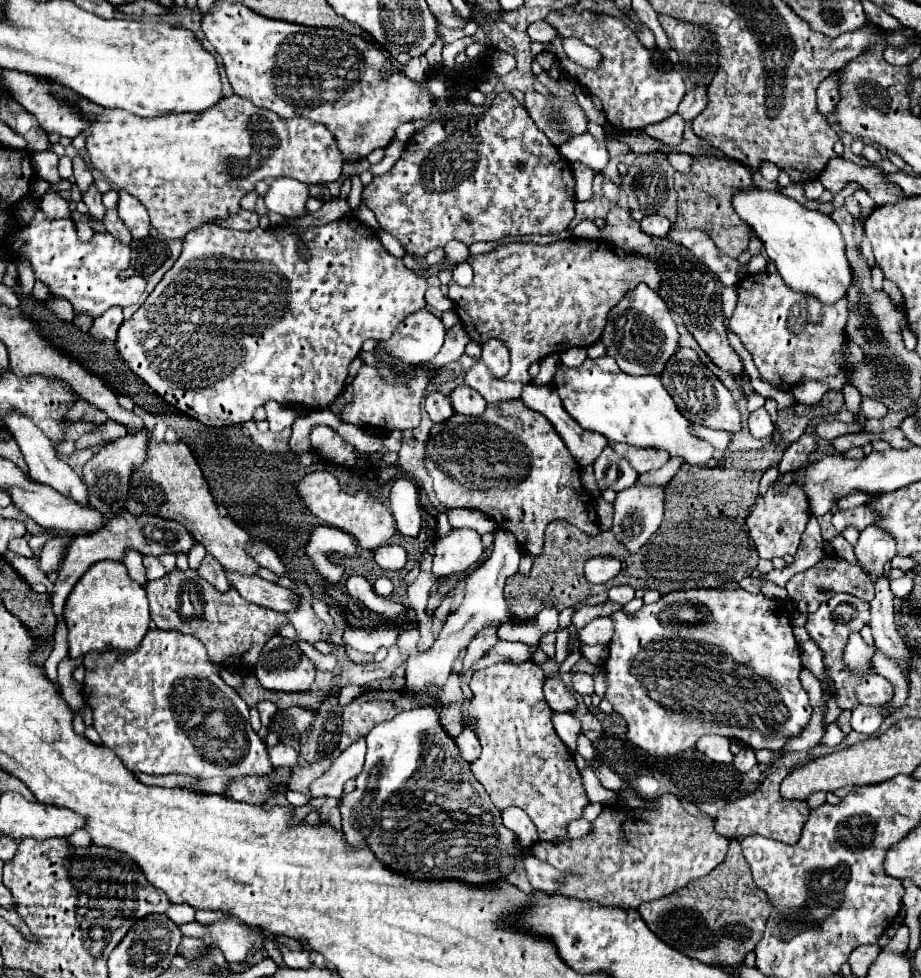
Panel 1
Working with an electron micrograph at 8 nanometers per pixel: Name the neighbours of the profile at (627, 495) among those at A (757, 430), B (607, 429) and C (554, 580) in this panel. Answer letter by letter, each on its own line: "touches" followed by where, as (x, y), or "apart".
A: apart
B: apart
C: touches (620, 542)

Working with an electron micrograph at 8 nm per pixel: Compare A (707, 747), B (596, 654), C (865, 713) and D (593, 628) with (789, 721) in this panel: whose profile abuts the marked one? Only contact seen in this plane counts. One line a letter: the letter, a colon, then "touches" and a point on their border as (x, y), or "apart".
A: touches (710, 733)
B: touches (607, 656)
C: apart
D: touches (612, 631)

